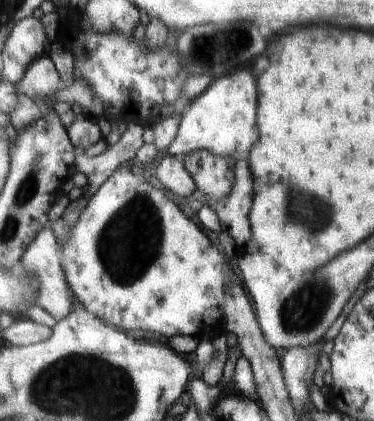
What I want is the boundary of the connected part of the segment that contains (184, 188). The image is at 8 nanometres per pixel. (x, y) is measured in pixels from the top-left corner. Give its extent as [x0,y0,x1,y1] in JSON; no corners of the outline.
[156,155,197,198]

